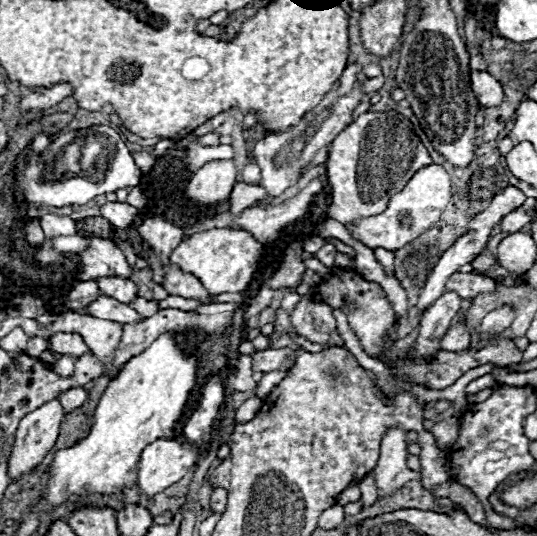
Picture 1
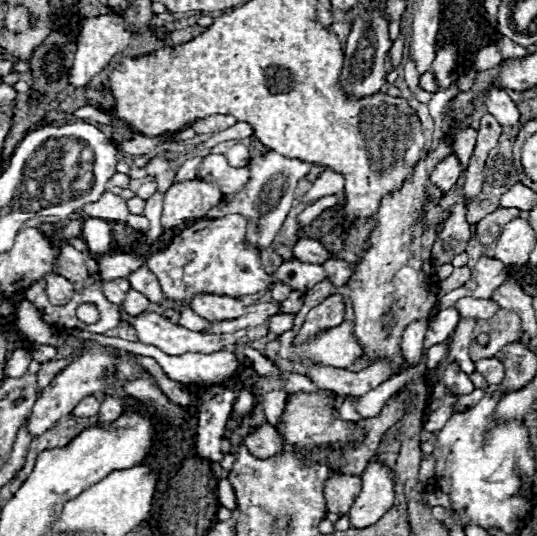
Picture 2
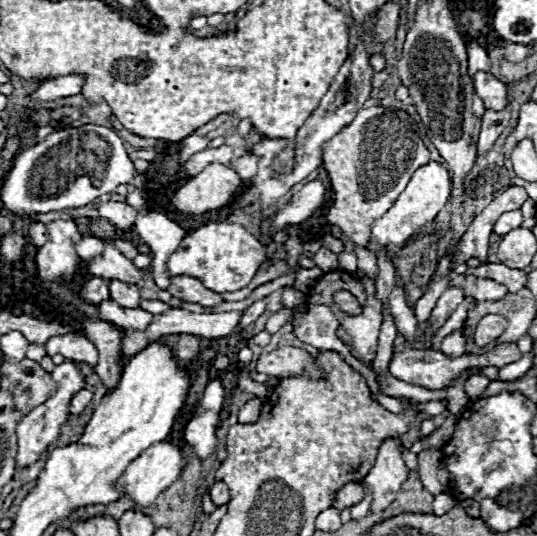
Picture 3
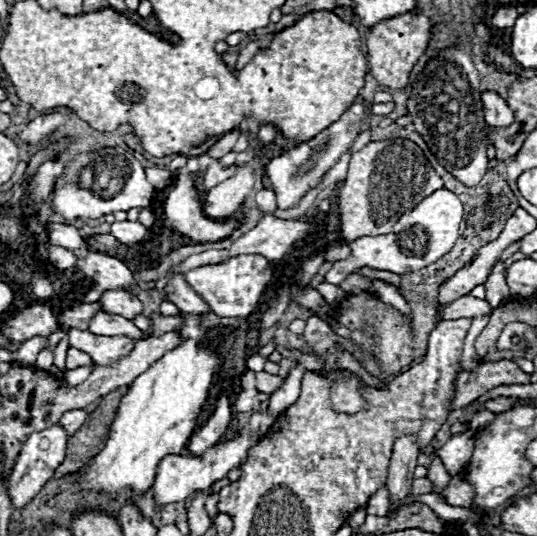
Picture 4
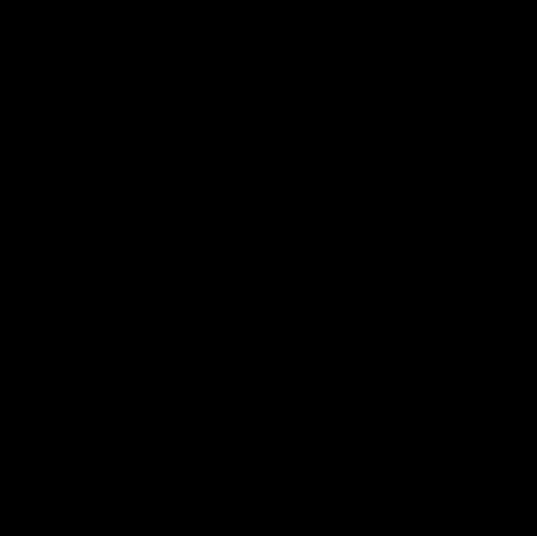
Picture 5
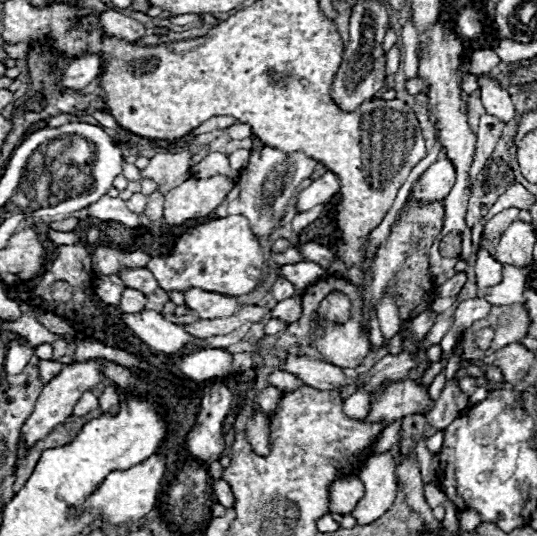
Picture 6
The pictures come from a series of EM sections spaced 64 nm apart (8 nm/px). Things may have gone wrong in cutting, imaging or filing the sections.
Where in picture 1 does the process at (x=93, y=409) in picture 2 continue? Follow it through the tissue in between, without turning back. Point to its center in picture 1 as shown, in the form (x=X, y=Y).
(x=73, y=399)

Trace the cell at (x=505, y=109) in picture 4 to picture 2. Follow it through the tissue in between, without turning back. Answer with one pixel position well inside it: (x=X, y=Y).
(x=502, y=107)

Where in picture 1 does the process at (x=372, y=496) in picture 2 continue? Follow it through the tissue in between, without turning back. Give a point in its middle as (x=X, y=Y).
(x=391, y=474)

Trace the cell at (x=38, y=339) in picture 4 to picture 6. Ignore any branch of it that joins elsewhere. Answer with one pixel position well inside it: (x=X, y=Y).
(x=18, y=358)

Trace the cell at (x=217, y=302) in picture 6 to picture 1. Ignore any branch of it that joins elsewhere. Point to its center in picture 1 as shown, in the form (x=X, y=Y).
(x=177, y=283)

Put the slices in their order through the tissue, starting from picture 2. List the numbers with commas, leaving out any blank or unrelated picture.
2, 6, 3, 1, 4

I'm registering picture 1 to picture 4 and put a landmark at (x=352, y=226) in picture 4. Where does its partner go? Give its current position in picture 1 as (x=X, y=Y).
(x=341, y=204)

